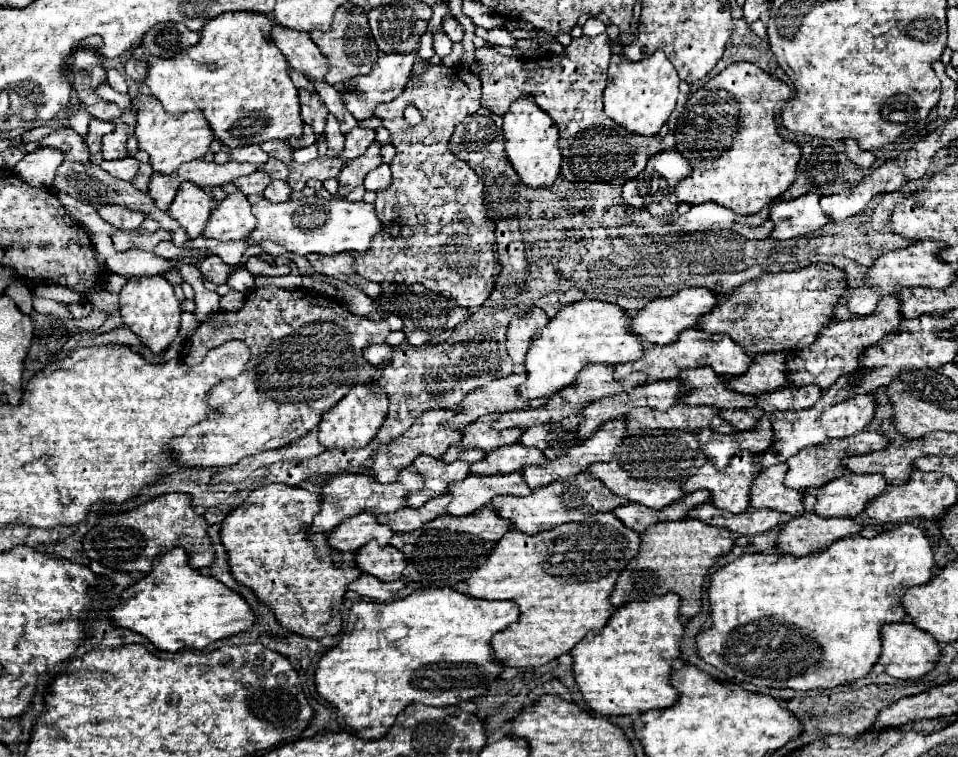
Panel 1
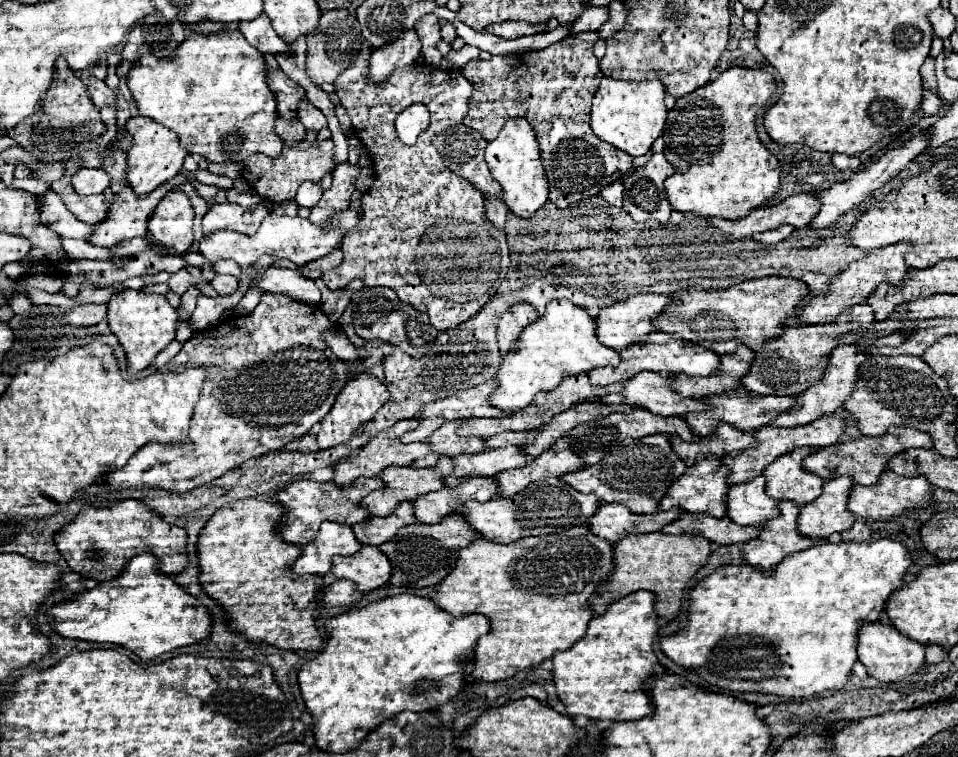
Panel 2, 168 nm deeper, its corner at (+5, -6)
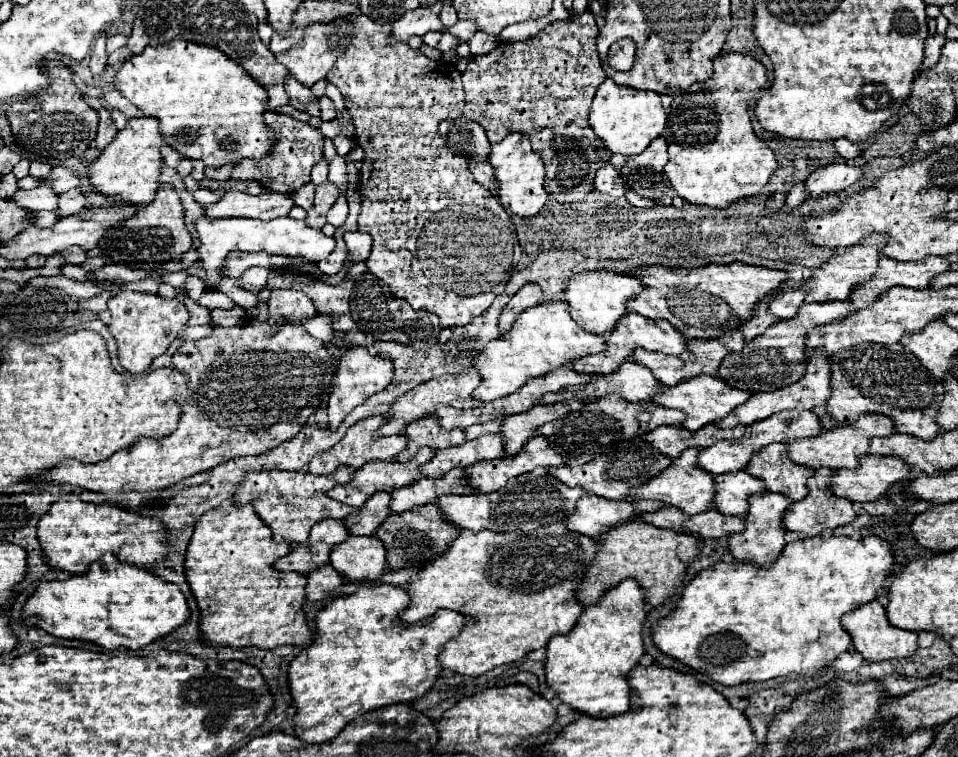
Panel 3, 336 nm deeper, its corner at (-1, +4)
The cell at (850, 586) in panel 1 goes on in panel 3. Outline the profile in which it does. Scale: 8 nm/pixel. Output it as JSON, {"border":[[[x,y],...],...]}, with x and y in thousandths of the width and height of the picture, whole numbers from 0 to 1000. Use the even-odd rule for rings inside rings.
{"border":[[[884,708],[838,711],[822,719],[803,750],[773,742],[748,742],[732,753],[713,777],[707,803],[682,827],[680,843],[692,864],[730,890],[738,890],[755,906],[796,901],[826,888],[851,888],[886,859],[888,843],[878,827],[878,814],[915,790],[915,782],[924,774],[930,745],[930,719],[915,708],[899,713]]]}

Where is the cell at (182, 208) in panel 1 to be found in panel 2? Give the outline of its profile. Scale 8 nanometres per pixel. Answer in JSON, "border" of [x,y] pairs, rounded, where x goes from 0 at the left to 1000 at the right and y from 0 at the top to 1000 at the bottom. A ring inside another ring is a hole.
{"border":[[[176,254],[156,288],[158,317],[183,328],[185,333],[195,333],[201,322],[201,272],[193,254]]]}

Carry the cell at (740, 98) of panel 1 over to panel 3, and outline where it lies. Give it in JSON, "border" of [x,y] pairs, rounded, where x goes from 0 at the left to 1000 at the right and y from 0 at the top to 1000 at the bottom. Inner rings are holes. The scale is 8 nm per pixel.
{"border":[[[753,71],[744,77],[744,100],[738,108],[723,111],[719,122],[703,129],[692,177],[698,190],[694,230],[713,264],[759,275],[796,251],[811,214],[805,196],[784,169],[782,135],[794,127],[799,111],[801,92],[792,79],[778,71]]]}

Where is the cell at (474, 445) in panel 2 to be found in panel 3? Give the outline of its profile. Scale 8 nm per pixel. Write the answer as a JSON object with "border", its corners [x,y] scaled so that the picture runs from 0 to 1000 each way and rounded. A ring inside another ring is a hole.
{"border":[[[446,550],[446,552],[437,552],[437,557],[429,557],[429,563],[425,563],[423,568],[425,576],[425,589],[423,589],[423,600],[414,600],[410,608],[423,610],[427,608],[427,602],[431,597],[435,597],[435,592],[439,589],[448,589],[452,594],[460,594],[460,592],[469,592],[469,589],[479,589],[485,584],[483,568],[462,568],[456,557],[456,552]]]}

